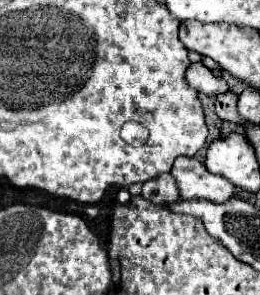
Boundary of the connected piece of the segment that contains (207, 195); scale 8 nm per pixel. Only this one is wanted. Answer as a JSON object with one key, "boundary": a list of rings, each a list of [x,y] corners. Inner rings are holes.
{"boundary":[[[177,157],[171,169],[171,175],[177,181],[181,199],[205,199],[211,203],[227,203],[237,197],[237,187],[225,177],[207,173],[203,163],[195,157]]]}

